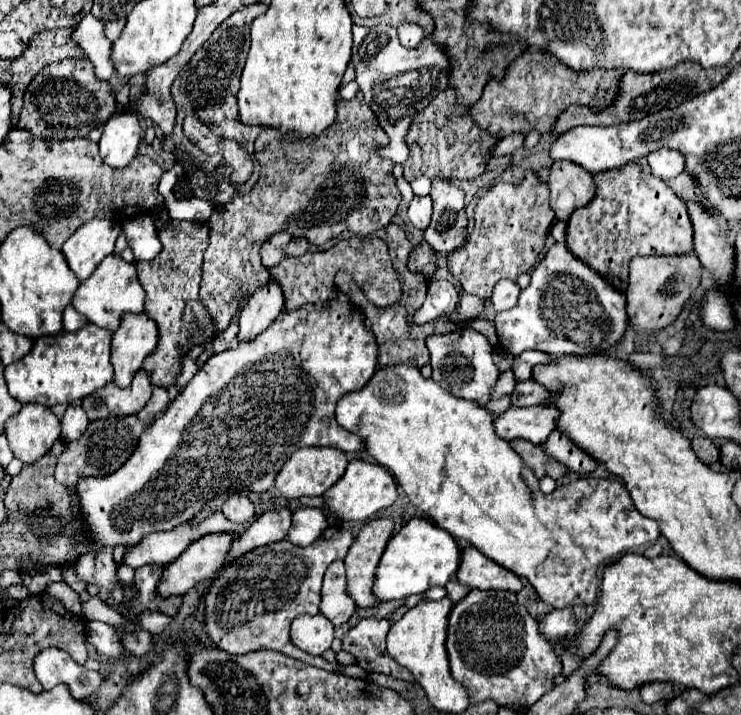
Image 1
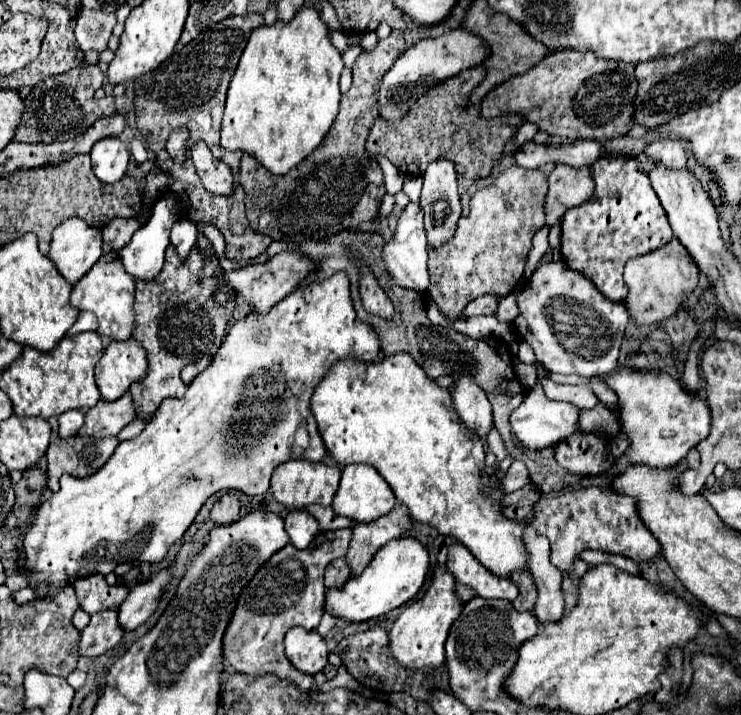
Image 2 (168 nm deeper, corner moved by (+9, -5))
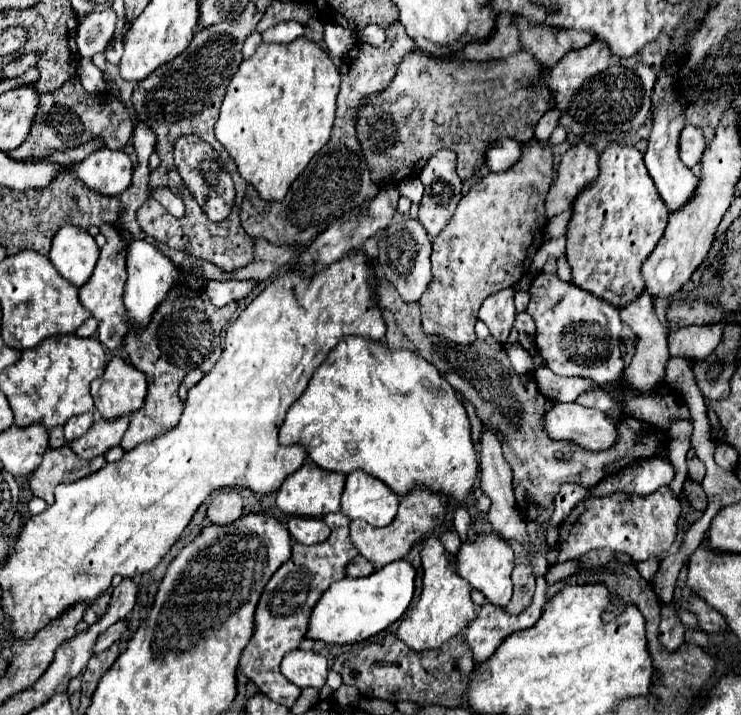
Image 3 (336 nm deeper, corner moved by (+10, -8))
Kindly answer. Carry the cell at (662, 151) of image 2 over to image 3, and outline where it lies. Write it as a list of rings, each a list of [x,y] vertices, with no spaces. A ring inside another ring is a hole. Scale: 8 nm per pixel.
[[[685,126],[683,132],[681,132],[681,160],[693,168],[699,160],[701,160],[701,154],[705,150],[705,136],[701,132],[701,128],[697,126]]]

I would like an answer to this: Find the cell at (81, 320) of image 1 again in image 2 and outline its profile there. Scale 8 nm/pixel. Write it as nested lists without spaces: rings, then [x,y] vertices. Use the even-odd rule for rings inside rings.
[[[80,311],[76,323],[68,329],[68,335],[76,335],[76,333],[82,333],[82,331],[94,331],[96,327],[98,327],[98,323],[96,323],[94,313],[90,313],[90,311]]]

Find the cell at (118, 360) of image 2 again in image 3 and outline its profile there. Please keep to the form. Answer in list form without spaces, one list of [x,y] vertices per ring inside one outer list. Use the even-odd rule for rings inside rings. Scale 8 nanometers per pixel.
[[[113,358],[105,374],[91,384],[91,396],[101,418],[117,420],[139,410],[147,396],[147,380],[143,372],[121,358]]]

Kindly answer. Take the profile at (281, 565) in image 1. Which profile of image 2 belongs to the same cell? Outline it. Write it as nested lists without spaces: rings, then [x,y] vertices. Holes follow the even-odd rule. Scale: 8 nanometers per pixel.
[[[352,529],[326,531],[318,533],[314,541],[302,551],[294,549],[294,545],[286,545],[274,553],[256,571],[236,601],[222,639],[224,661],[228,661],[236,671],[248,675],[278,673],[282,679],[288,679],[300,689],[310,691],[314,687],[314,677],[298,671],[288,661],[288,657],[284,657],[282,639],[294,625],[302,625],[306,629],[318,627],[324,611],[324,569],[332,559],[346,555],[350,537]]]

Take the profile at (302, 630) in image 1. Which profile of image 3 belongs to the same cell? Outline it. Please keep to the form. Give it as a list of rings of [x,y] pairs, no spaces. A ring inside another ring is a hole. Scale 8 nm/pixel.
[[[293,650],[281,662],[281,674],[299,688],[321,690],[327,680],[327,658],[311,650]]]

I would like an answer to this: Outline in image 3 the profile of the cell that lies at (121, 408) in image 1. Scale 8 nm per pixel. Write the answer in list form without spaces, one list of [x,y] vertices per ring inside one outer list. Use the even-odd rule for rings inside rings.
[[[121,418],[121,420],[101,420],[95,422],[93,428],[89,428],[89,432],[85,436],[81,436],[79,440],[69,442],[69,448],[83,460],[91,460],[95,456],[103,456],[107,450],[111,450],[113,446],[117,446],[127,430],[129,418]]]

